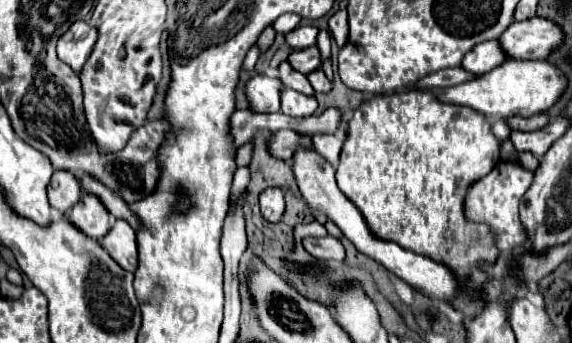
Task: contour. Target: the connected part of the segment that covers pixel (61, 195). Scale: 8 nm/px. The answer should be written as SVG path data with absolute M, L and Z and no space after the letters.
M54 170L52 180L48 184L50 206L60 212L66 212L80 200L80 196L80 180L68 170Z

